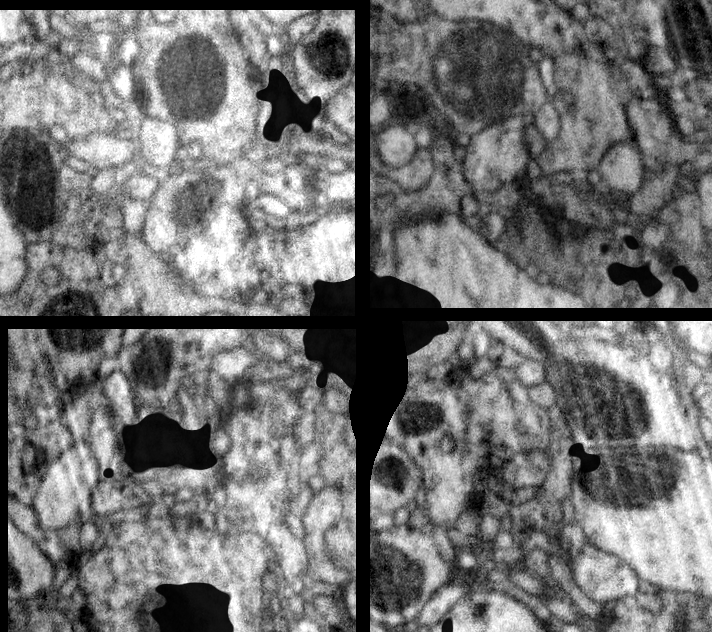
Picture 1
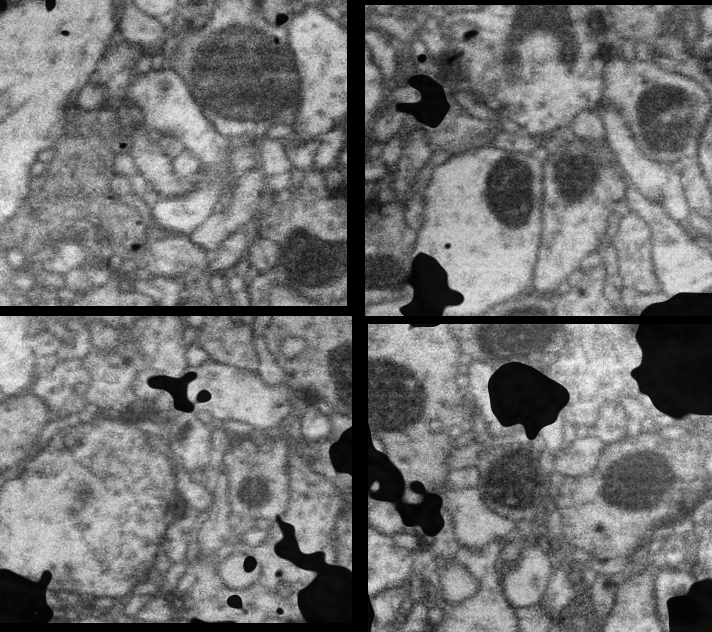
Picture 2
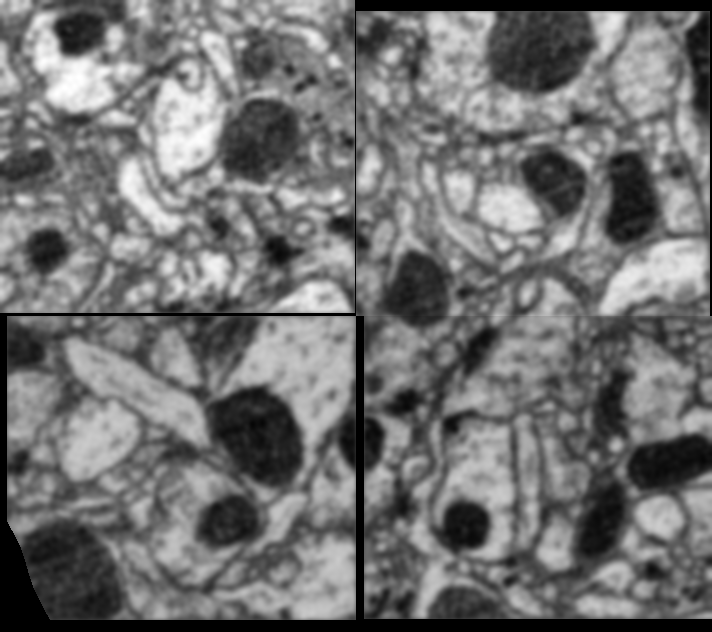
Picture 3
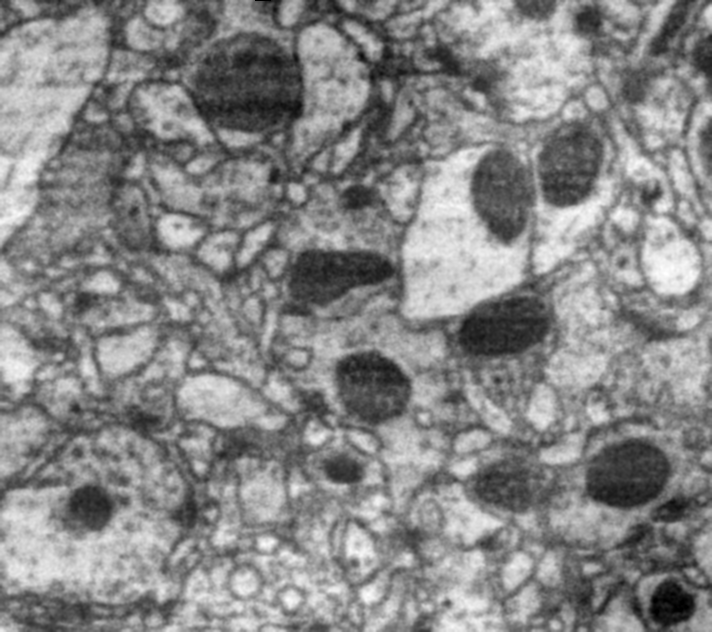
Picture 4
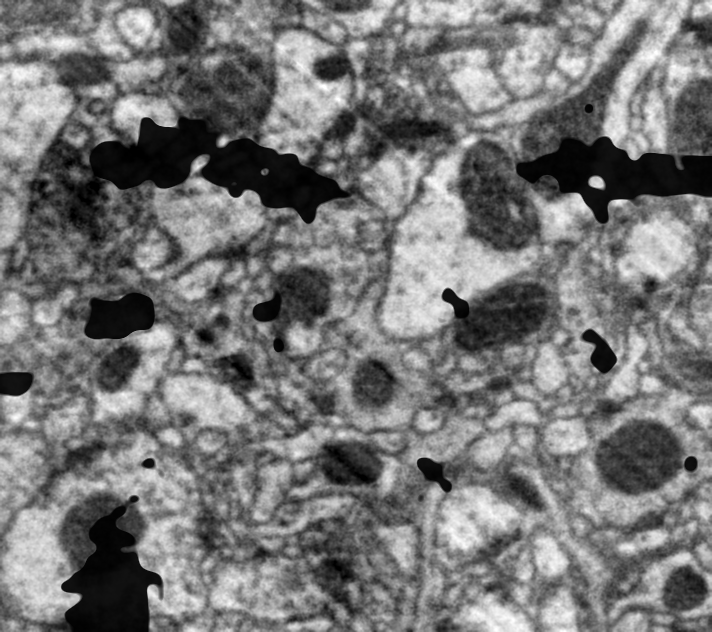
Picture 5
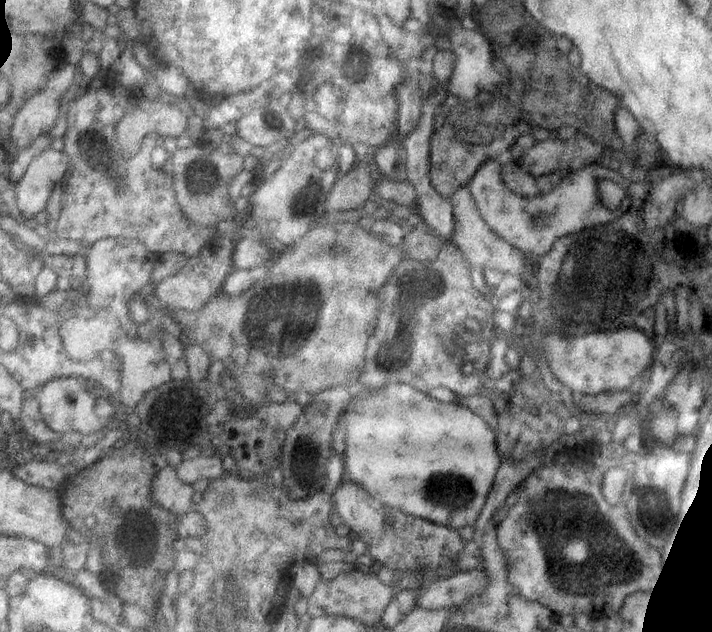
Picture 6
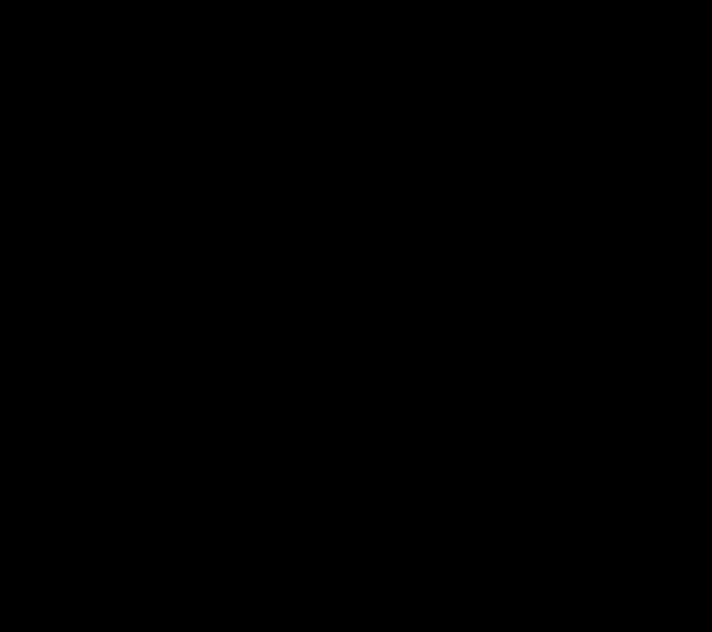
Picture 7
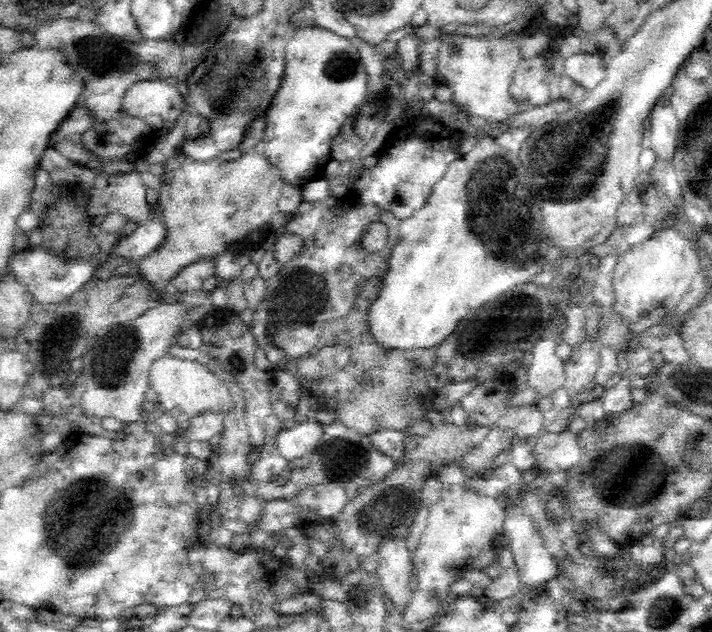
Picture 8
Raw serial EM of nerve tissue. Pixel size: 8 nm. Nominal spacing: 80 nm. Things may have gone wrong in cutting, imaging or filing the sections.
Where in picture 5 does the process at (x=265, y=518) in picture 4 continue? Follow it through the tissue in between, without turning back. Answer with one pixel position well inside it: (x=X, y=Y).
(x=273, y=479)

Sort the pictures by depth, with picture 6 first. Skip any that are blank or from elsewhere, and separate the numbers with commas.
6, 2, 4, 1, 5, 8, 3

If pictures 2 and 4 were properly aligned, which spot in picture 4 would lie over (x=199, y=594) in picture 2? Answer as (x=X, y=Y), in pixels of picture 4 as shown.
(x=203, y=603)

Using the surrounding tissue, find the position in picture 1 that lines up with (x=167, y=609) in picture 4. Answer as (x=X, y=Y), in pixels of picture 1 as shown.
(x=272, y=555)

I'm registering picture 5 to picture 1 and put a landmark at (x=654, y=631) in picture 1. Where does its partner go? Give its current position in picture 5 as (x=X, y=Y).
(x=347, y=244)

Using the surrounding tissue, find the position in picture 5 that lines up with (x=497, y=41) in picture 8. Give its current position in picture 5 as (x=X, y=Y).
(x=479, y=33)

